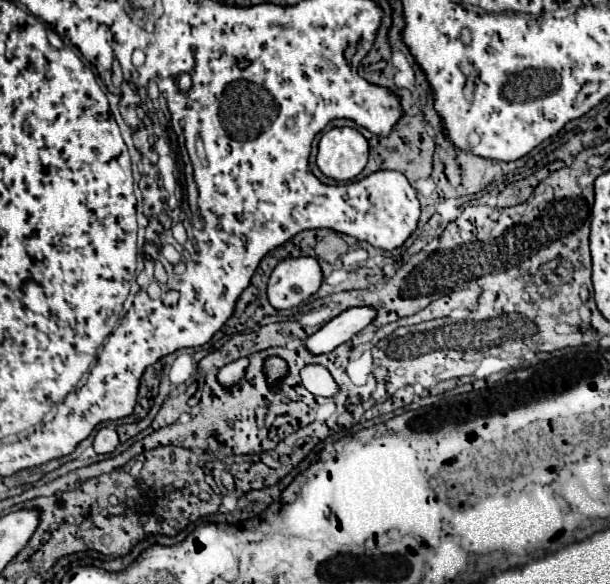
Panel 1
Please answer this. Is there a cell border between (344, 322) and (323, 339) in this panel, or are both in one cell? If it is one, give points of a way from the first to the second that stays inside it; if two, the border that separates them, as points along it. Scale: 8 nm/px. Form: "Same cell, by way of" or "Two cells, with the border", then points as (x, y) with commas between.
Same cell, by way of (335, 331)

